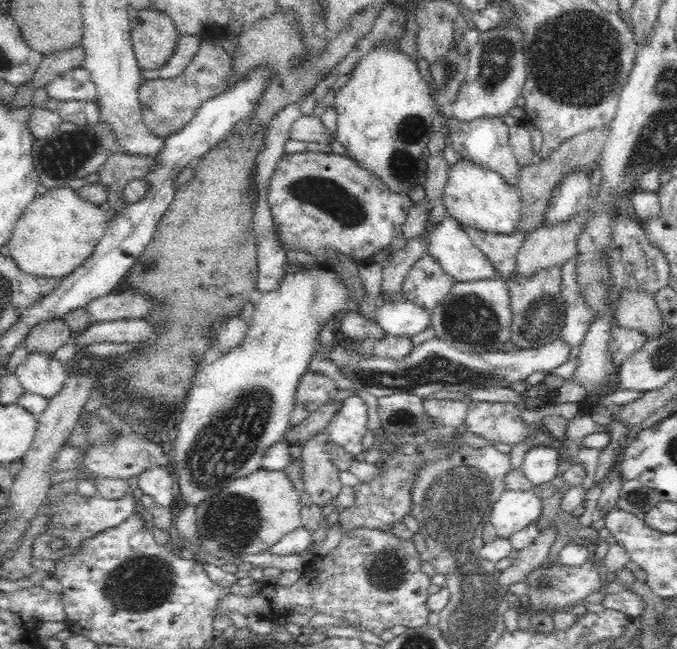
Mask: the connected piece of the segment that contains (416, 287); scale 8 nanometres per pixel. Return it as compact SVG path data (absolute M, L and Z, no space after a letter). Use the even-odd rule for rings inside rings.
M426 253L410 268L401 290L406 301L432 312L456 282L446 275L436 258Z

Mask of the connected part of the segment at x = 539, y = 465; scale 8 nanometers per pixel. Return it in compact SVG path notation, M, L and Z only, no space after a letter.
M546 445L528 448L521 464L522 472L533 485L551 481L558 474L558 467L558 450Z

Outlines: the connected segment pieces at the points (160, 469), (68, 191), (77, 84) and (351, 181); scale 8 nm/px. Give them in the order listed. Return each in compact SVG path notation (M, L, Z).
M150 466L148 470L144 470L138 478L139 488L144 494L149 494L154 498L156 504L170 508L172 504L172 496L174 496L174 481L176 476L172 473L170 467L167 466Z
M69 186L51 188L42 195L36 195L34 200L24 208L22 216L12 230L11 240L7 242L10 257L16 260L20 271L28 275L63 279L84 264L85 260L94 253L98 241L104 238L107 222L106 210L100 205L84 200L77 190Z
M82 66L57 76L45 86L49 98L56 100L97 100L97 90L89 72Z
M294 152L280 156L276 168L269 178L266 198L268 209L274 223L274 234L281 246L287 251L300 251L320 258L325 263L326 252L335 250L362 263L384 248L401 232L402 225L413 207L409 195L394 193L384 187L384 183L366 169L360 167L354 159L332 152Z

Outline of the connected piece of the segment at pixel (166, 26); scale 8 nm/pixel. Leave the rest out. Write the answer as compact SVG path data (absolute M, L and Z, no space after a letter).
M142 9L129 24L138 66L141 70L160 68L177 46L178 37L170 16L159 10Z

